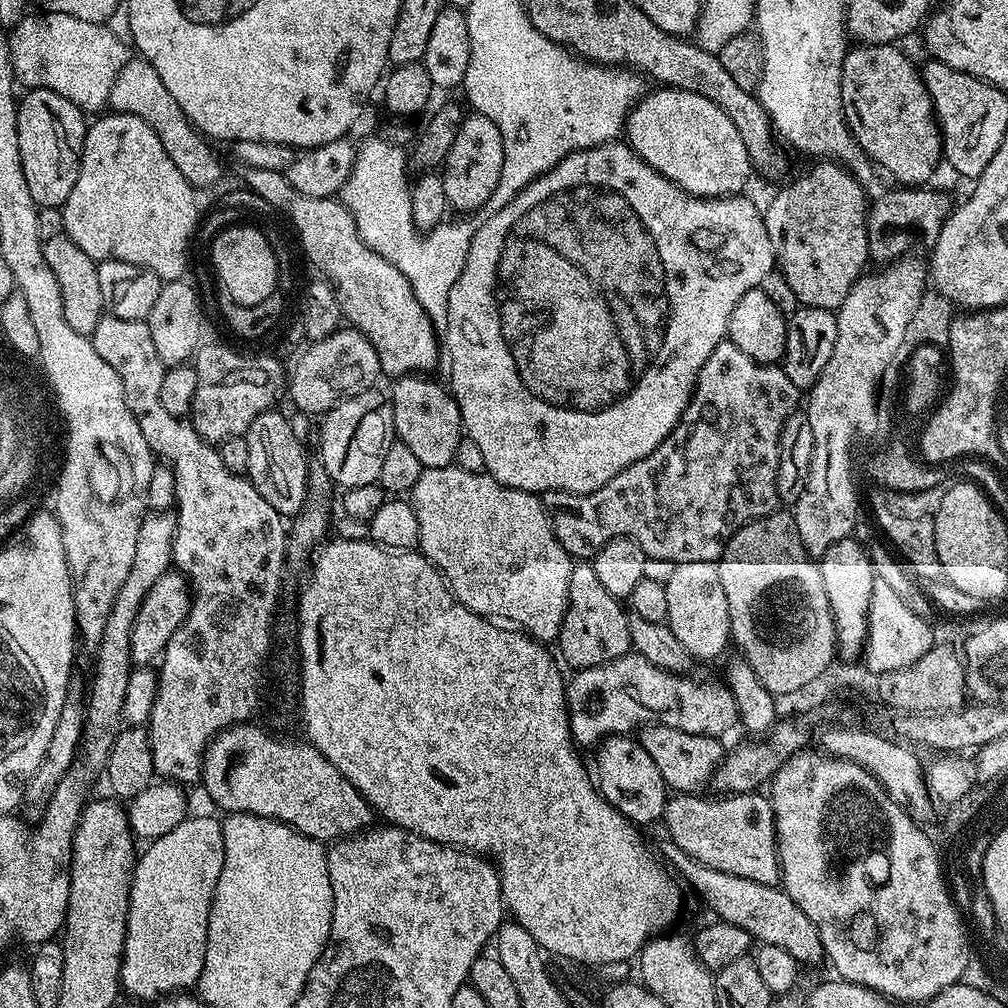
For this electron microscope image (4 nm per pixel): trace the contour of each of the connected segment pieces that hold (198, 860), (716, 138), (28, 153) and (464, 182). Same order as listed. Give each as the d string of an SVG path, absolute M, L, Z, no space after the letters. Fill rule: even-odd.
M192 814L139 853L132 869L126 942L120 959L120 987L134 999L151 1002L199 985L210 906L224 869L223 829L219 819Z
M660 86L657 92L649 91L638 101L626 117L626 142L651 168L658 170L670 182L692 196L715 198L734 196L745 191L748 175L753 175L752 159L746 154L746 142L738 134L738 126L710 98L690 90Z
M34 88L23 93L18 100L18 150L22 154L22 174L30 186L30 198L40 208L63 209L74 182L78 182L80 159L84 153L86 116L74 102L62 98L49 88Z
M465 115L454 138L454 146L450 146L450 154L442 165L449 209L456 211L457 208L460 214L472 214L468 212L475 208L483 209L490 194L494 194L494 186L498 186L498 178L502 178L503 157L502 134L498 134L498 126L494 126L494 122L485 116Z

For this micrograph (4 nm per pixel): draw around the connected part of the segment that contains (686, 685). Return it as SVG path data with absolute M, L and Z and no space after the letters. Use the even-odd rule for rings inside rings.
M629 651L626 656L619 656L617 660L611 660L609 664L599 664L593 668L582 668L575 673L576 676L567 681L568 694L568 721L572 738L581 749L591 749L599 745L605 736L613 734L632 734L641 726L649 723L650 718L658 724L665 724L671 728L682 730L686 734L702 734L703 736L723 737L723 732L728 732L738 720L736 700L732 691L723 683L699 684L688 674L679 672L667 672L661 668L655 668L646 658L642 658L637 652Z

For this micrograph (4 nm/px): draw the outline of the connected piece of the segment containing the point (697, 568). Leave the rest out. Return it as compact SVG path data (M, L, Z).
M717 561L682 562L664 585L669 605L666 623L670 630L674 630L674 638L678 638L678 642L682 642L682 646L686 646L686 650L697 661L712 660L720 655L723 657L724 647L732 640L732 627L730 610L726 606L726 590L722 590Z

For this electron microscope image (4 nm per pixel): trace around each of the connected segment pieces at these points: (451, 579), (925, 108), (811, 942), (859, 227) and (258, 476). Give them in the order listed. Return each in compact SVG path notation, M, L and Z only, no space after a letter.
M449 466L446 468L426 468L411 490L410 503L414 514L418 518L419 551L433 564L436 571L444 577L445 584L452 591L459 604L465 604L468 609L472 612L477 612L480 616L507 622L509 625L527 632L534 640L549 642L548 640L555 641L559 637L560 627L568 609L568 595L570 594L574 560L558 542L558 538L552 529L552 523L548 520L548 515L539 495L523 492L517 488L502 486L494 477L484 472L467 472L461 468Z
M895 43L891 44L864 44L853 50L845 51L844 65L842 66L842 106L844 107L844 117L848 123L848 128L854 134L858 146L866 150L868 157L872 159L897 185L900 186L924 186L929 183L928 179L936 172L936 167L942 164L942 141L940 139L940 126L936 122L936 112L932 108L932 99L926 90L924 80L920 77L920 68L915 64L913 57L901 50Z
M664 842L660 852L663 863L704 899L704 904L713 912L713 917L730 922L734 926L742 926L742 930L746 930L746 934L750 934L753 941L787 950L802 966L825 963L822 938L814 922L810 922L810 918L802 914L798 902L794 902L794 898L790 898L783 887L750 882L750 878L738 878L738 874L722 874L722 870L710 870L690 858L690 854L678 850L678 846L671 842Z
M827 158L821 159L819 162L812 162L805 172L800 172L785 188L780 188L776 192L776 197L769 202L768 208L763 209L764 221L766 222L766 234L770 234L770 242L774 246L774 254L776 255L776 268L784 275L786 282L790 282L794 294L800 299L801 305L806 308L830 308L837 309L840 303L846 298L846 294L850 294L850 290L854 286L854 282L859 280L865 271L864 263L869 263L868 254L868 209L870 207L869 197L864 195L862 186L858 186L855 178L845 170L838 162L833 162Z
M276 411L258 414L243 435L250 457L246 475L258 494L262 494L262 498L266 498L274 510L278 510L285 518L292 518L304 506L308 497L310 459L304 454L305 445L291 433L289 417L284 412Z

